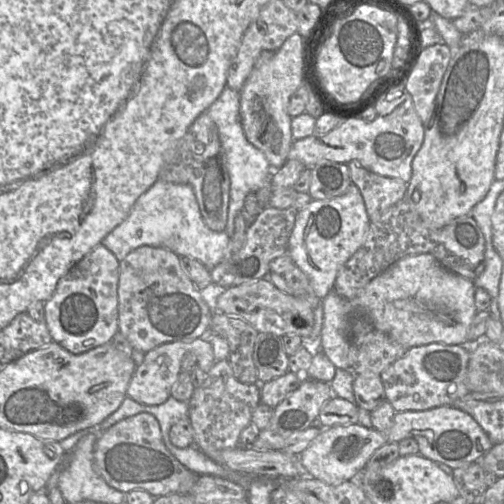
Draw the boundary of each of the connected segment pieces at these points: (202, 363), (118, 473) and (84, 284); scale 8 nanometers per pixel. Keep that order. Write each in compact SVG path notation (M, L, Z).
M204 338L164 343L144 354L143 362L136 367L130 380L127 396L145 405L160 405L171 397L171 389L181 372L181 361L190 352L197 359L197 366L206 374L216 363L211 344Z
M149 413L125 418L98 435L94 470L112 488L126 494L144 490L152 497L187 495L199 475L185 468L166 448L157 419Z
M99 244L61 277L53 295L44 303L45 322L53 341L74 354L111 342L119 330L119 269L115 255Z

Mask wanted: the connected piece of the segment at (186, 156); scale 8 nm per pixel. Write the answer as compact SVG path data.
M206 112L188 127L184 136L166 153L159 180L192 187L202 218L213 231L223 232L228 219L230 177L216 124Z

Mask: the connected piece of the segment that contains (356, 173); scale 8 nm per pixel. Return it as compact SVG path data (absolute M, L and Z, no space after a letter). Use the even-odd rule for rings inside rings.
M358 161L347 165L352 183L362 194L371 221L378 220L387 209L405 199L407 183L404 181L376 174Z

